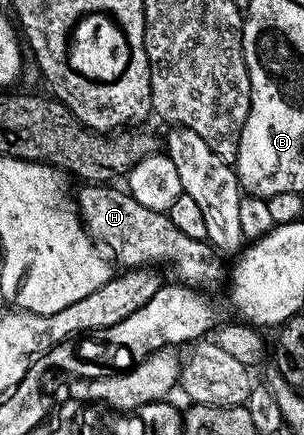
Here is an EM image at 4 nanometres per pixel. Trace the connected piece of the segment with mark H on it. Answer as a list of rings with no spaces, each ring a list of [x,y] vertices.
[[[88,183],[80,188],[76,194],[76,209],[88,236],[105,250],[110,249],[109,254],[113,260],[118,260],[124,265],[123,268],[143,268],[155,265],[158,261],[168,261],[172,263],[177,276],[175,278],[195,289],[216,287],[223,277],[225,280],[226,269],[224,273],[217,250],[207,240],[194,240],[188,235],[182,235],[167,213],[143,207],[125,190],[112,189],[116,187]]]

